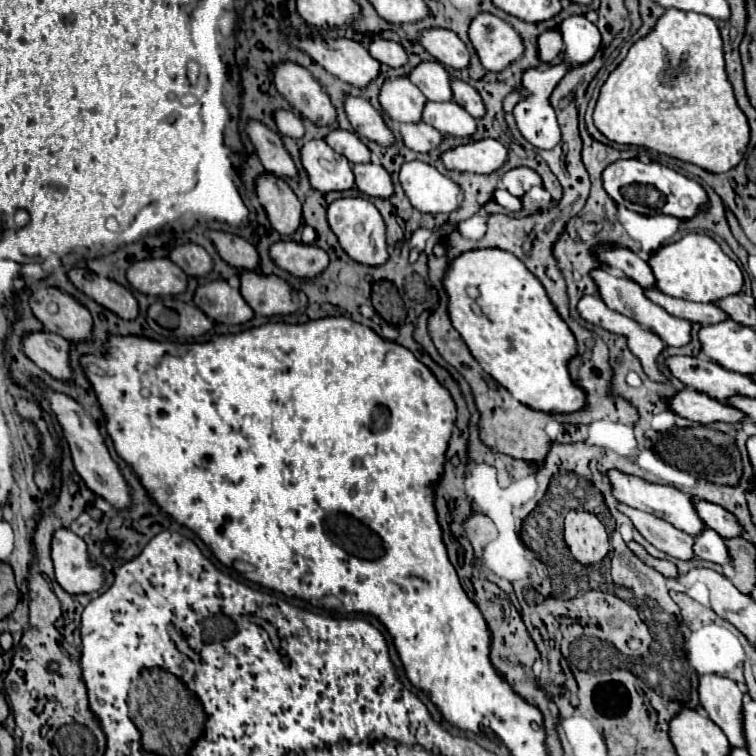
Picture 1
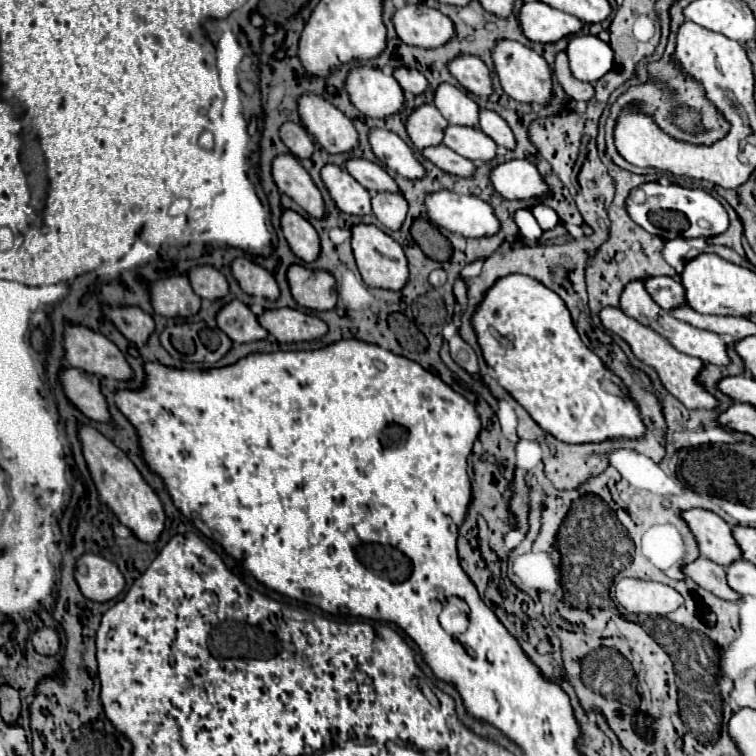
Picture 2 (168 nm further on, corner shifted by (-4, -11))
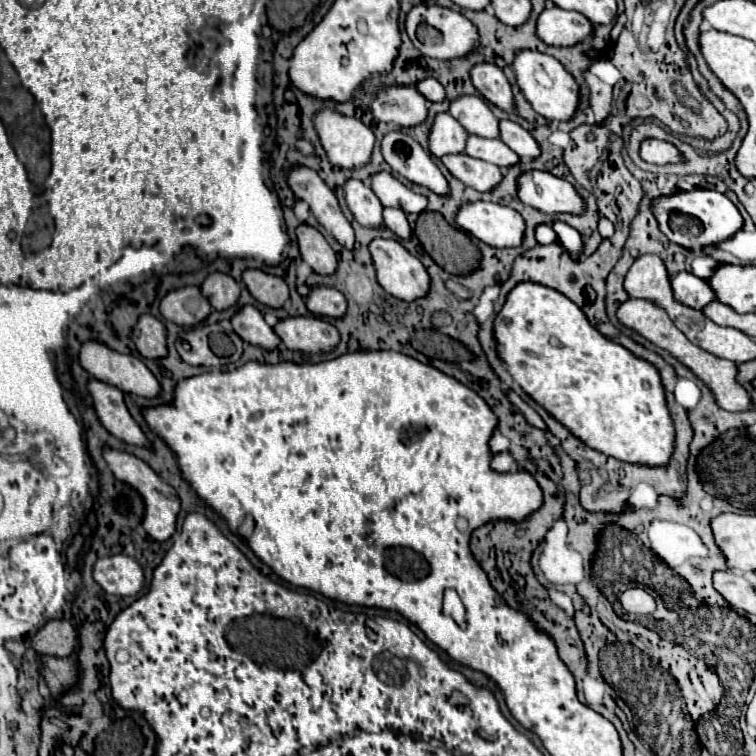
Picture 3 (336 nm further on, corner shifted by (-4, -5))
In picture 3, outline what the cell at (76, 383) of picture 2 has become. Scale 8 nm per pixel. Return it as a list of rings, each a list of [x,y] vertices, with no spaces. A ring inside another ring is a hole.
[[[91,377],[87,381],[87,391],[93,399],[93,407],[95,407],[99,421],[111,435],[115,435],[117,439],[121,439],[125,443],[149,445],[141,427],[129,415],[125,403],[123,403],[123,393],[117,387]]]

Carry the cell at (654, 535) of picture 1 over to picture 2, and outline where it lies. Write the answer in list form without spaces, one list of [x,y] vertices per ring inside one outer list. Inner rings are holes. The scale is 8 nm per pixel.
[[[699,557],[697,561],[689,563],[687,567],[683,567],[685,575],[691,577],[699,587],[711,591],[713,595],[717,595],[719,599],[725,601],[737,601],[741,599],[739,593],[735,593],[729,585],[727,585],[727,573],[723,567],[719,567],[717,563],[711,563],[705,557]]]

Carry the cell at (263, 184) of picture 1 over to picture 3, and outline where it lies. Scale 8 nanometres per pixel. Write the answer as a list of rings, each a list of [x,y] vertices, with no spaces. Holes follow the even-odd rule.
[[[301,223],[295,229],[295,233],[299,239],[299,253],[315,273],[325,275],[337,269],[337,259],[335,259],[333,249],[315,227]]]

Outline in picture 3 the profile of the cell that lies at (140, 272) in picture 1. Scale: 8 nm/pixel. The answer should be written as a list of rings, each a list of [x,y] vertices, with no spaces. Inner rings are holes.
[[[189,285],[169,291],[161,299],[159,311],[165,319],[177,325],[197,325],[209,315],[211,305],[207,299],[203,299],[199,287]]]

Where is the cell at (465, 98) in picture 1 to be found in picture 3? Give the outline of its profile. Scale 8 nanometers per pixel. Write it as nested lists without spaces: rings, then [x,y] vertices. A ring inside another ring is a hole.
[[[499,121],[499,131],[501,131],[501,141],[505,145],[509,145],[519,157],[527,157],[527,159],[533,159],[539,155],[539,147],[535,143],[535,139],[531,137],[529,131],[525,131],[519,123],[515,121]]]

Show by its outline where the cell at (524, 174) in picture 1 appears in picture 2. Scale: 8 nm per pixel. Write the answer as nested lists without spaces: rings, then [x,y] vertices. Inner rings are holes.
[[[539,203],[539,205],[535,205],[535,207],[531,209],[531,213],[535,215],[535,219],[537,219],[537,223],[541,225],[541,229],[543,229],[543,231],[555,229],[555,225],[559,223],[559,217],[557,217],[557,213],[555,213],[553,209],[549,209],[545,203]]]

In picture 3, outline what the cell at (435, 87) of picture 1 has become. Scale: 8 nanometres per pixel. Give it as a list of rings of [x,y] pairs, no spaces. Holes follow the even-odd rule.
[[[459,95],[451,101],[449,113],[473,135],[499,137],[499,121],[491,113],[489,105],[477,95]]]

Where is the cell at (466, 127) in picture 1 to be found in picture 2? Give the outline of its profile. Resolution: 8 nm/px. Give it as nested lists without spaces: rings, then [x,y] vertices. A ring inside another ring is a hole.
[[[449,125],[445,131],[443,143],[455,153],[459,153],[461,157],[477,163],[489,163],[497,157],[497,143],[481,129],[471,131],[471,127]]]

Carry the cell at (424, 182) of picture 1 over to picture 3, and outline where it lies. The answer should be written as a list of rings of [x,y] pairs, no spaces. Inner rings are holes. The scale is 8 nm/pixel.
[[[473,201],[459,207],[455,215],[459,229],[491,247],[517,247],[523,239],[523,217],[499,203]]]

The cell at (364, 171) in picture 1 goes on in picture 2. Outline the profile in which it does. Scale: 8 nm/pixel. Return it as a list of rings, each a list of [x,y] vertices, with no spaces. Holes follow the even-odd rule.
[[[371,193],[373,213],[375,217],[391,231],[399,231],[405,215],[407,215],[407,201],[399,195],[387,195],[387,193]]]

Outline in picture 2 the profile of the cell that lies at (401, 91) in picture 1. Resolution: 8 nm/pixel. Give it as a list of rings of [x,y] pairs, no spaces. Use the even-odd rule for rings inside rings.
[[[423,105],[407,119],[407,133],[417,149],[425,149],[443,143],[447,125],[447,119],[437,111],[435,105]]]

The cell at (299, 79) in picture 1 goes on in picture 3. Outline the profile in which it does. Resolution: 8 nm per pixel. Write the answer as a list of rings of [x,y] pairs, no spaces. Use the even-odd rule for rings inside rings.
[[[321,109],[313,117],[313,125],[335,167],[353,169],[371,159],[375,135],[359,119],[341,115],[333,109]]]

